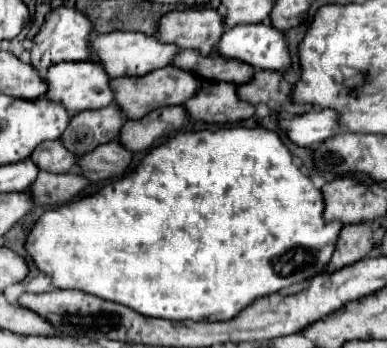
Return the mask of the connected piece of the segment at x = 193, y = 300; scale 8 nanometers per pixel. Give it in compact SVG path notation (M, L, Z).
M232 127L232 129L202 129L202 131L184 131L170 137L166 143L154 147L136 169L124 175L118 181L104 185L94 195L82 197L78 201L64 203L56 209L48 209L40 215L34 223L32 231L26 237L24 249L32 257L34 265L40 273L46 273L52 279L52 287L56 289L78 289L90 295L98 295L100 299L122 303L126 307L134 307L140 315L170 319L170 321L226 321L238 315L244 307L248 307L254 299L270 295L282 287L292 283L306 281L318 273L324 273L326 263L334 253L334 243L338 241L338 231L342 229L336 221L326 221L322 217L324 199L322 193L314 187L314 183L292 163L292 157L280 137L274 131L266 129L246 129L246 127Z

